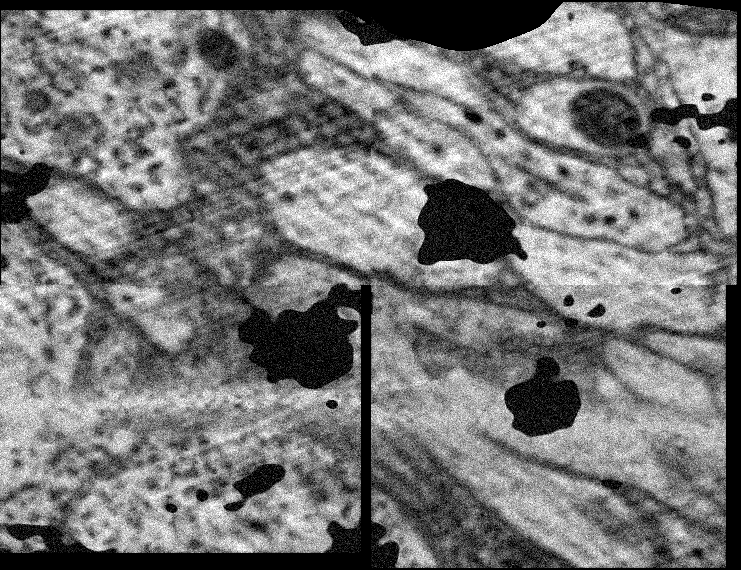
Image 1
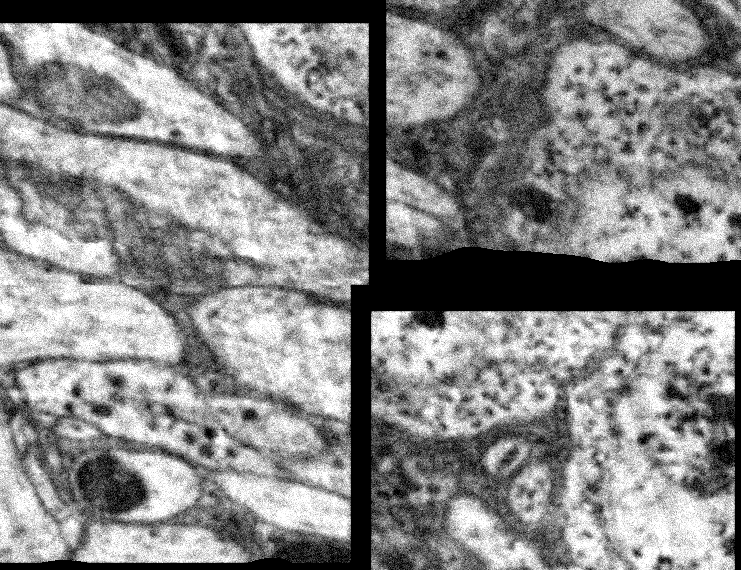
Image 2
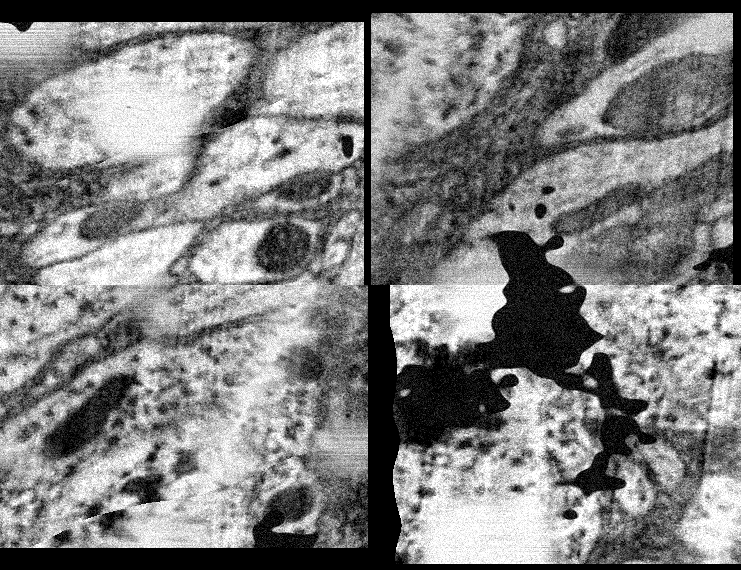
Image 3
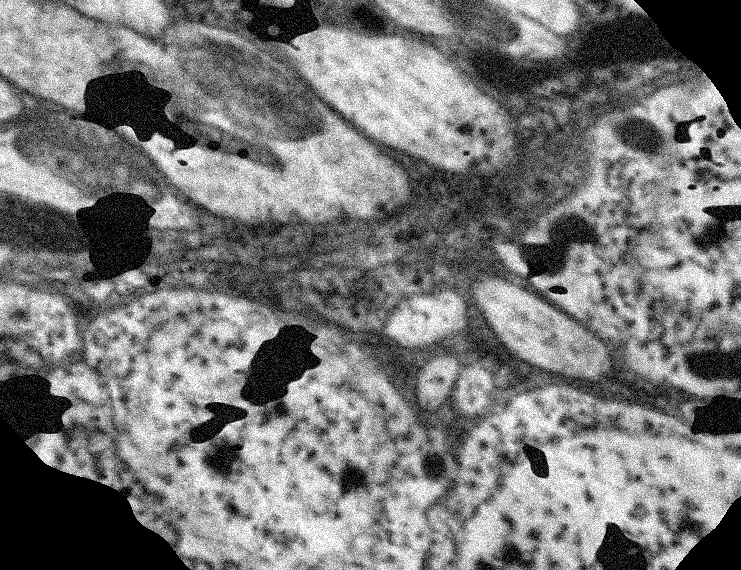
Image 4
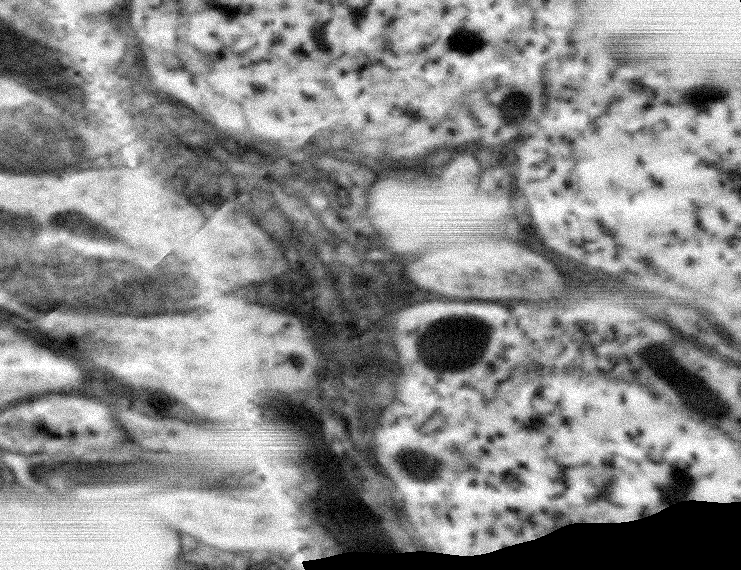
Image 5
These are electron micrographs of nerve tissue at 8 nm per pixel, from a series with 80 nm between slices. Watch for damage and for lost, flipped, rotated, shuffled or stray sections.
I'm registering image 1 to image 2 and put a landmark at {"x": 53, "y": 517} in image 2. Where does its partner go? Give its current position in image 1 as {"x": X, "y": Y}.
{"x": 673, "y": 92}

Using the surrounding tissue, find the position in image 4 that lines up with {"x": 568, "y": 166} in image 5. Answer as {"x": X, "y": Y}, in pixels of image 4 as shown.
{"x": 514, "y": 451}

